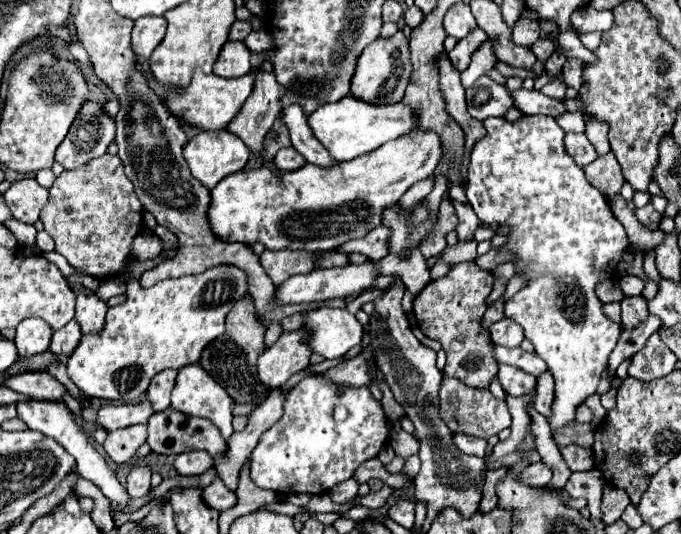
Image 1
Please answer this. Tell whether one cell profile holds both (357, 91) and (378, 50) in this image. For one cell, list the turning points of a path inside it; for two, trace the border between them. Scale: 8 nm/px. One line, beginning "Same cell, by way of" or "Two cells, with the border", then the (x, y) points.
Same cell, by way of (369, 71)

